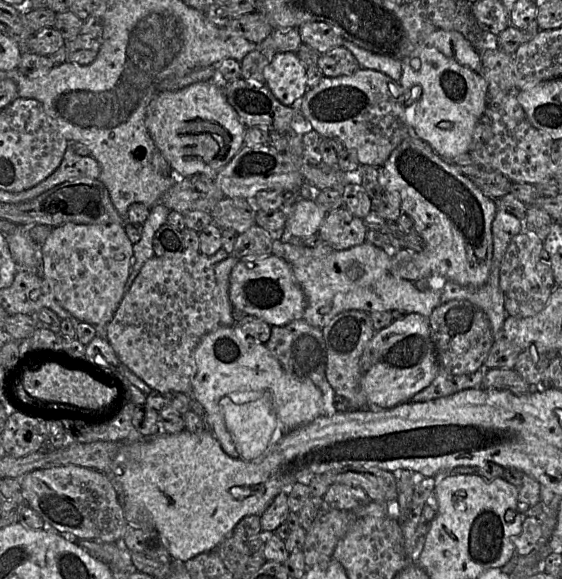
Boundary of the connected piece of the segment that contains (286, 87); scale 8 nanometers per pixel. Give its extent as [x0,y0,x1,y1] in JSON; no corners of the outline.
[265,52,308,106]

